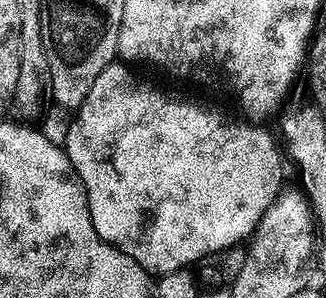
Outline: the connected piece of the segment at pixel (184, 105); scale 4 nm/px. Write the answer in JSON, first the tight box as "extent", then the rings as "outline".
{"extent":[63,61,283,276],"outline":[[[113,61],[110,66],[103,68],[99,76],[95,76],[95,84],[91,84],[91,92],[87,92],[87,100],[72,115],[73,123],[65,134],[63,149],[71,160],[83,188],[87,192],[87,204],[91,212],[91,220],[95,224],[95,232],[112,246],[117,246],[131,260],[135,260],[146,272],[153,276],[170,274],[176,270],[192,267],[203,258],[219,254],[231,247],[244,243],[257,229],[259,220],[263,220],[263,212],[271,208],[277,195],[283,189],[281,183],[281,154],[273,147],[273,138],[265,130],[255,126],[220,126],[211,115],[189,102],[172,102],[161,90],[153,86],[144,86],[128,65]]]}

